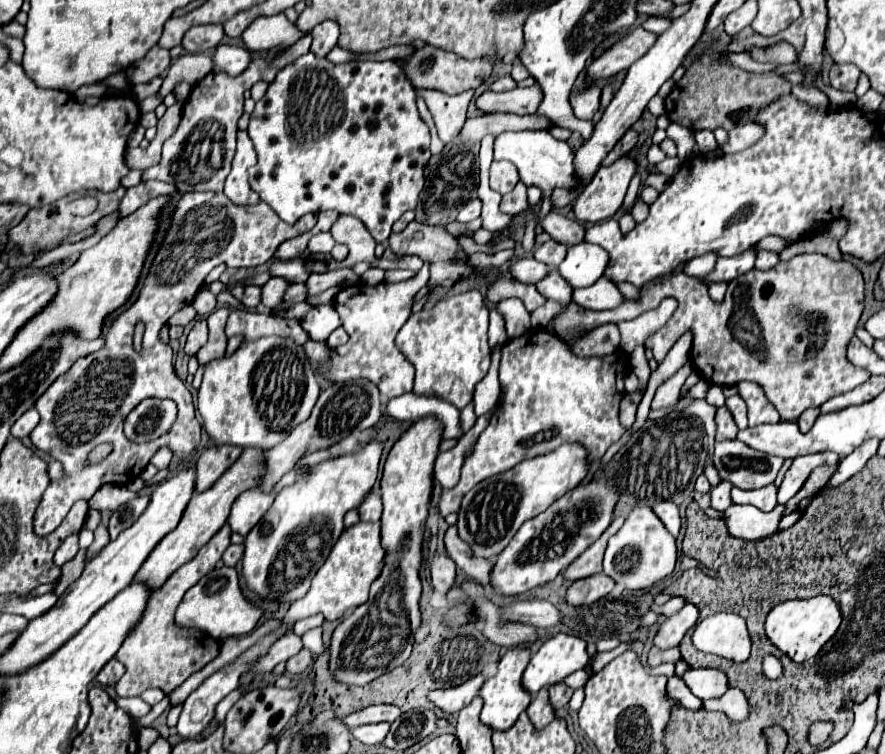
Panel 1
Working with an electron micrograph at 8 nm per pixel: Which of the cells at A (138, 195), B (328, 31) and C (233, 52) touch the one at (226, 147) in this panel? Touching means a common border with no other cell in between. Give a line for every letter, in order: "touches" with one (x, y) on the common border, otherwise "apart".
A: touches (164, 181)
B: touches (310, 41)
C: touches (237, 74)

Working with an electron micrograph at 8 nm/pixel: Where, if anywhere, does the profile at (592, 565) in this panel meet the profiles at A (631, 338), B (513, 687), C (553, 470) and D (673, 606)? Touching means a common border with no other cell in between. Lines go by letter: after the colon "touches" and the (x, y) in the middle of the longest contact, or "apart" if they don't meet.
A: apart
B: apart
C: apart
D: apart

